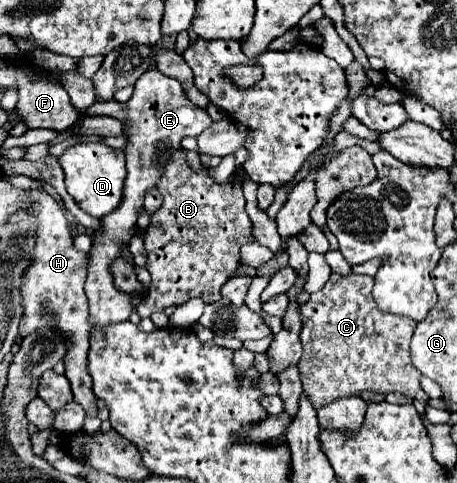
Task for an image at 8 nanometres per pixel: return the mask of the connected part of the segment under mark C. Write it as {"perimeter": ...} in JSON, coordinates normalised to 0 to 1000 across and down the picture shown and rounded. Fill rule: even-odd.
{"perimeter":[[[724,567],[707,600],[681,609],[676,625],[659,634],[663,741],[650,758],[659,770],[663,812],[676,816],[689,845],[746,820],[781,820],[794,807],[886,816],[926,836],[939,828],[917,799],[921,774],[895,741],[895,708],[912,667],[904,658],[829,642],[812,600],[812,571]]]}

